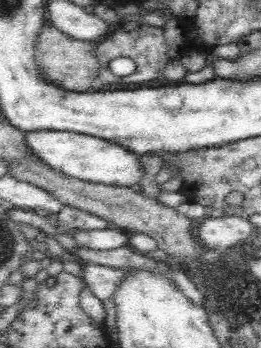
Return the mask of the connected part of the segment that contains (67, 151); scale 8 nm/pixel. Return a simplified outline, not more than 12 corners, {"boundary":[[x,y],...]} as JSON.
{"boundary":[[30,131],[50,168],[93,183],[137,188],[137,154],[95,136]]}

